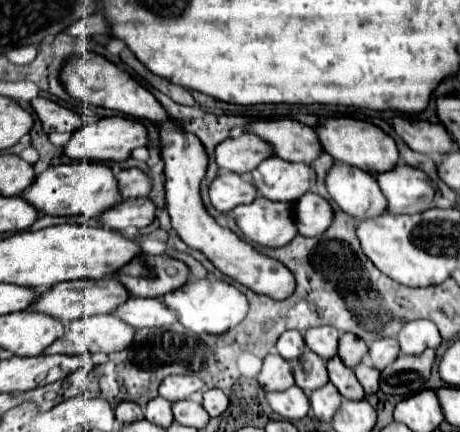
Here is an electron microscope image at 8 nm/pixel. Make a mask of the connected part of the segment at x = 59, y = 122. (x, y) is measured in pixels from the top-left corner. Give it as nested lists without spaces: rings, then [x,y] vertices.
[[[36,97],[30,101],[32,109],[36,111],[40,123],[42,123],[42,131],[44,133],[52,133],[52,131],[74,131],[82,125],[80,115],[76,115],[74,111],[48,101],[44,97]]]

